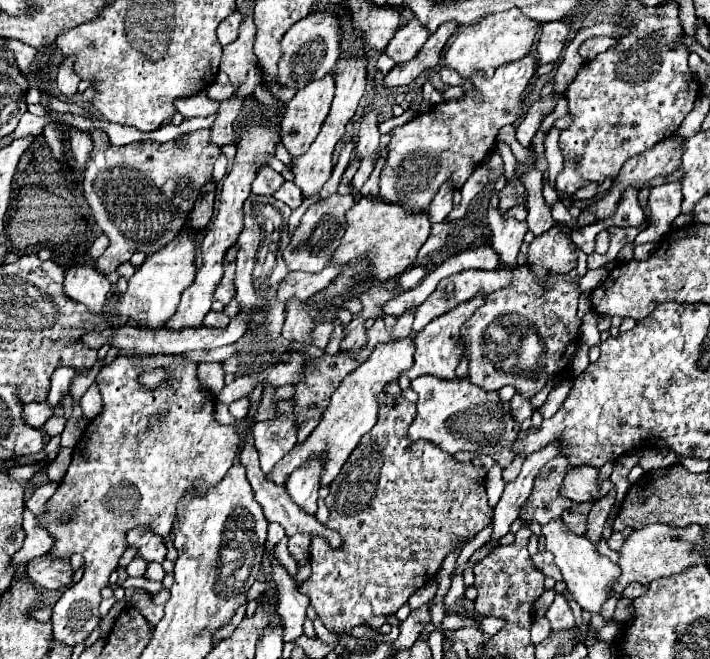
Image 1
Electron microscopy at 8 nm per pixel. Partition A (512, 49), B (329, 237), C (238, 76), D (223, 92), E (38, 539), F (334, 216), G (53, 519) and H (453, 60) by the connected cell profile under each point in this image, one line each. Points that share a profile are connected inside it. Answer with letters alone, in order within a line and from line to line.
A H
B F
C
D
E
G

